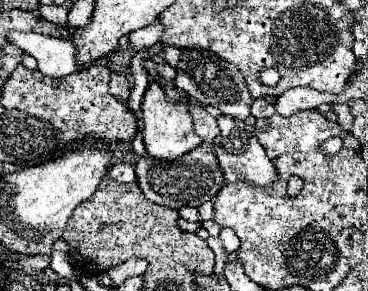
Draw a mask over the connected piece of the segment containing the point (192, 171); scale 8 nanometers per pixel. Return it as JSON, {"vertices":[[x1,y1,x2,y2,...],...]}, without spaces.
{"vertices":[[157,78,155,80,159,86,165,88,165,94,171,102,181,102,181,104,187,104,189,110,191,110,191,116,193,116,193,126,195,126,195,132,199,132,199,136,203,139,203,142,199,148,191,150,187,156,179,158,179,160,167,160,163,162,161,160,149,158,149,156,143,156,137,166,135,166,135,172,137,172,137,182,139,182,139,188,143,190,143,194,147,198,151,198,155,204,161,204,161,206,169,206,173,210,179,210,181,206,199,206,207,200,213,200,213,196,219,192,219,188,223,186,223,176,219,172,219,166,217,166,217,158,213,154,214,139,219,135,219,127,216,118,209,114,201,104,195,104,189,96,185,96,175,84,167,84,165,78]]}

